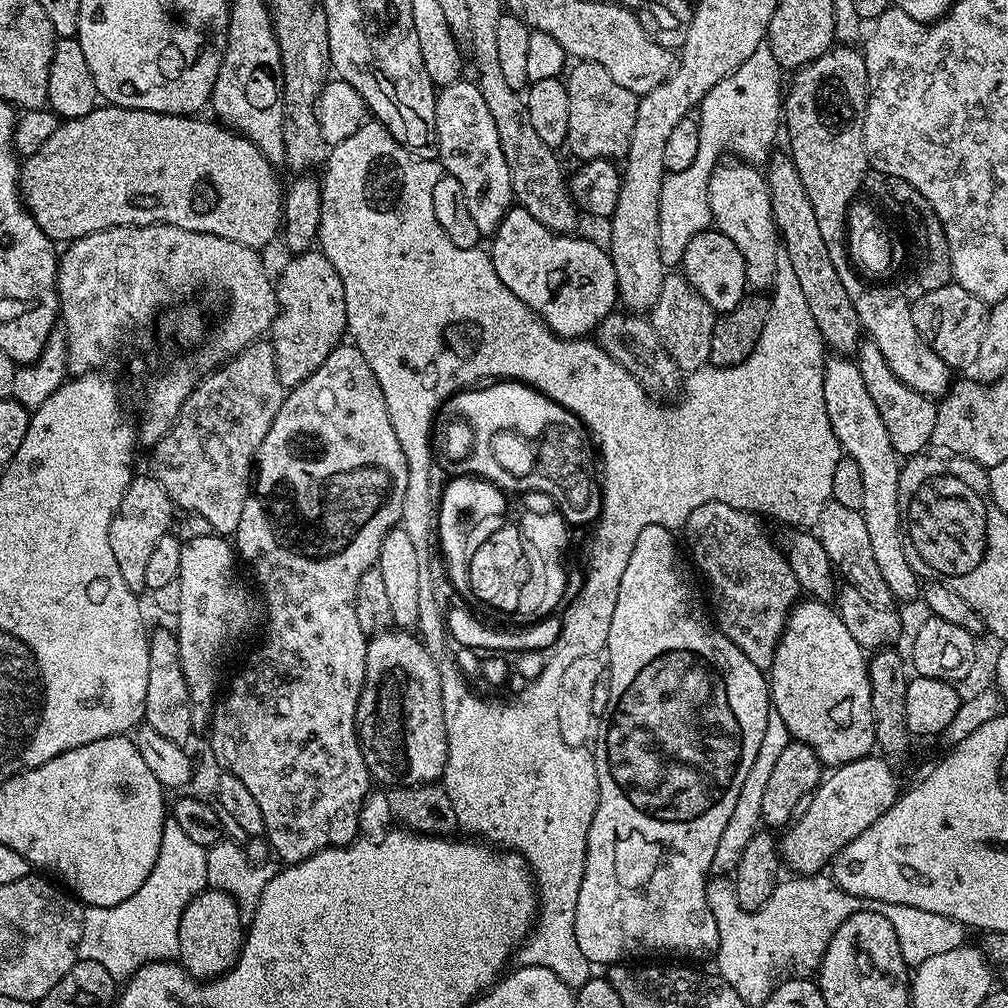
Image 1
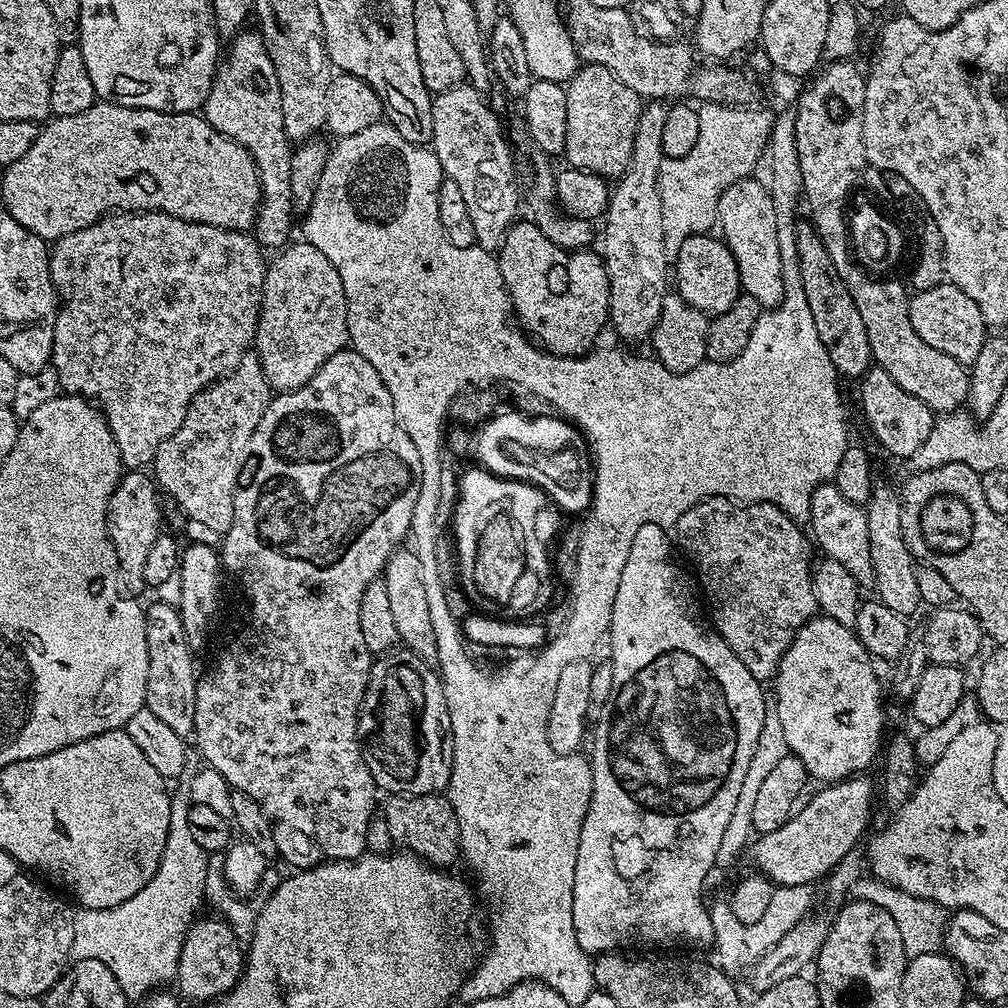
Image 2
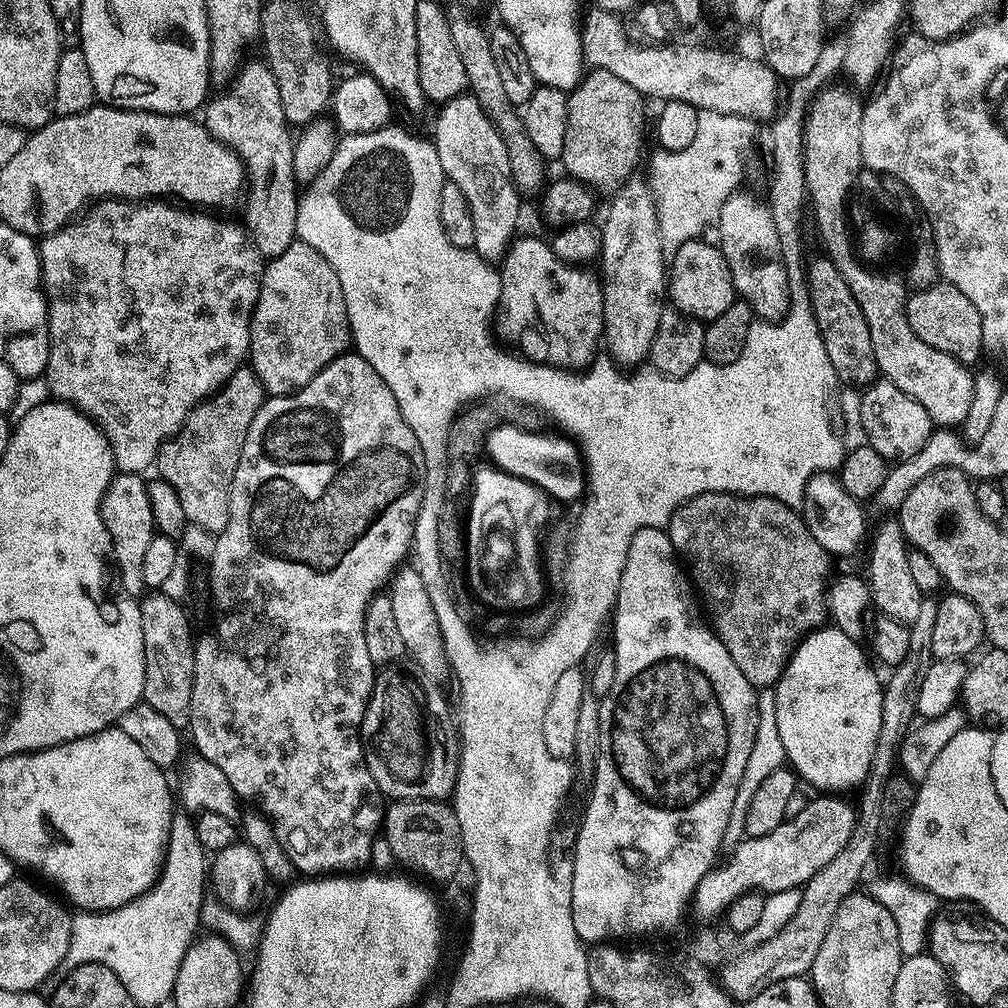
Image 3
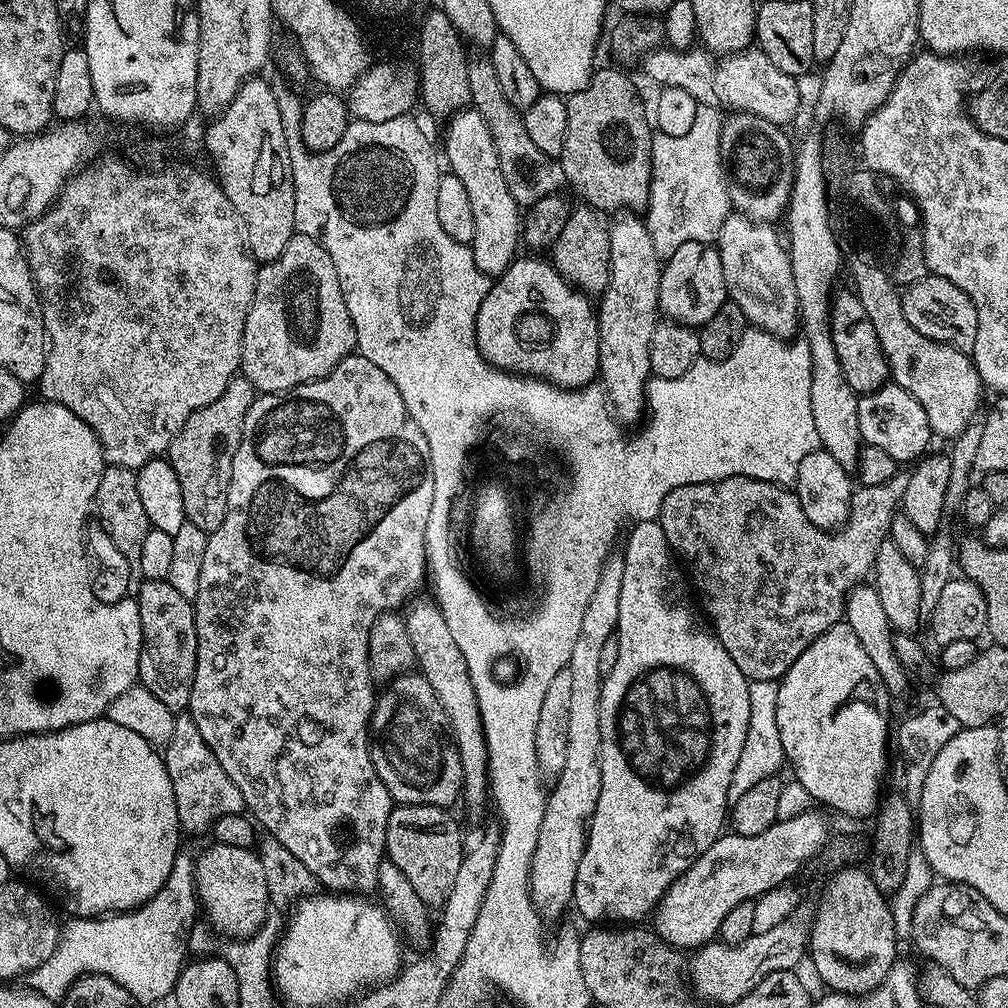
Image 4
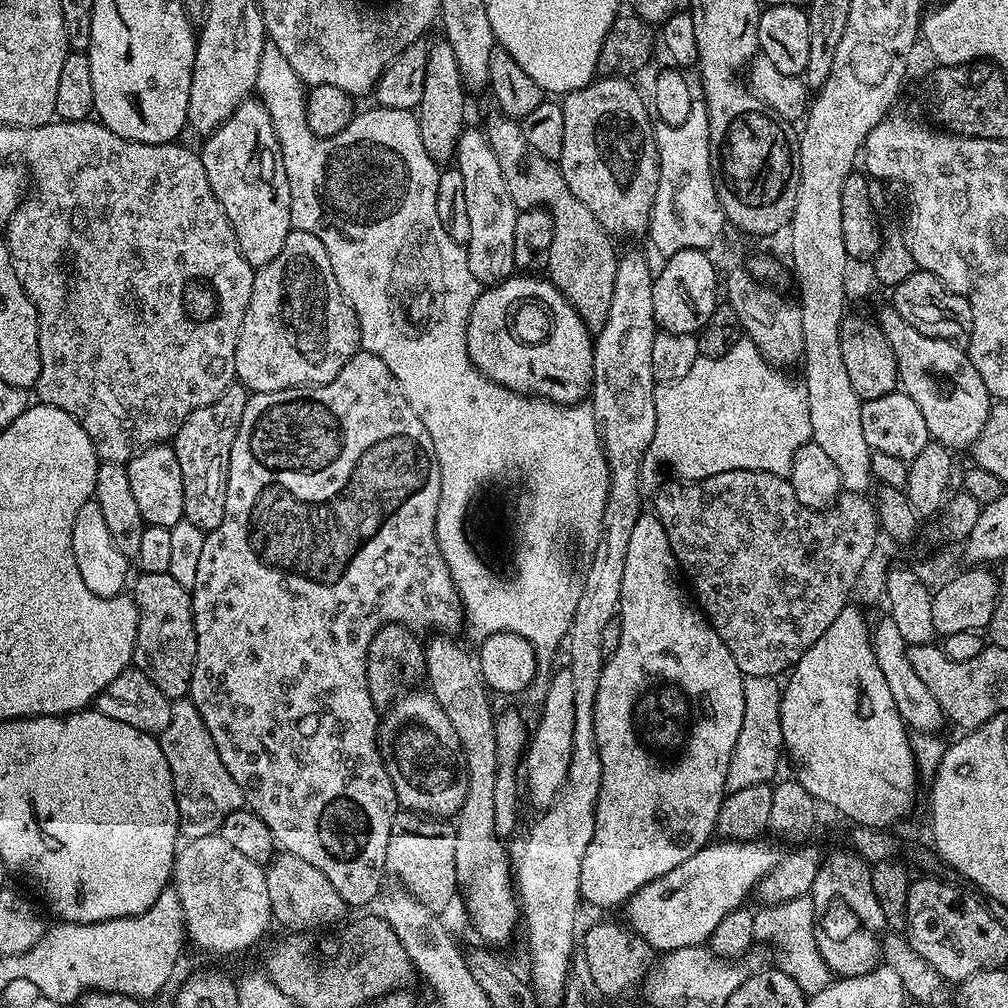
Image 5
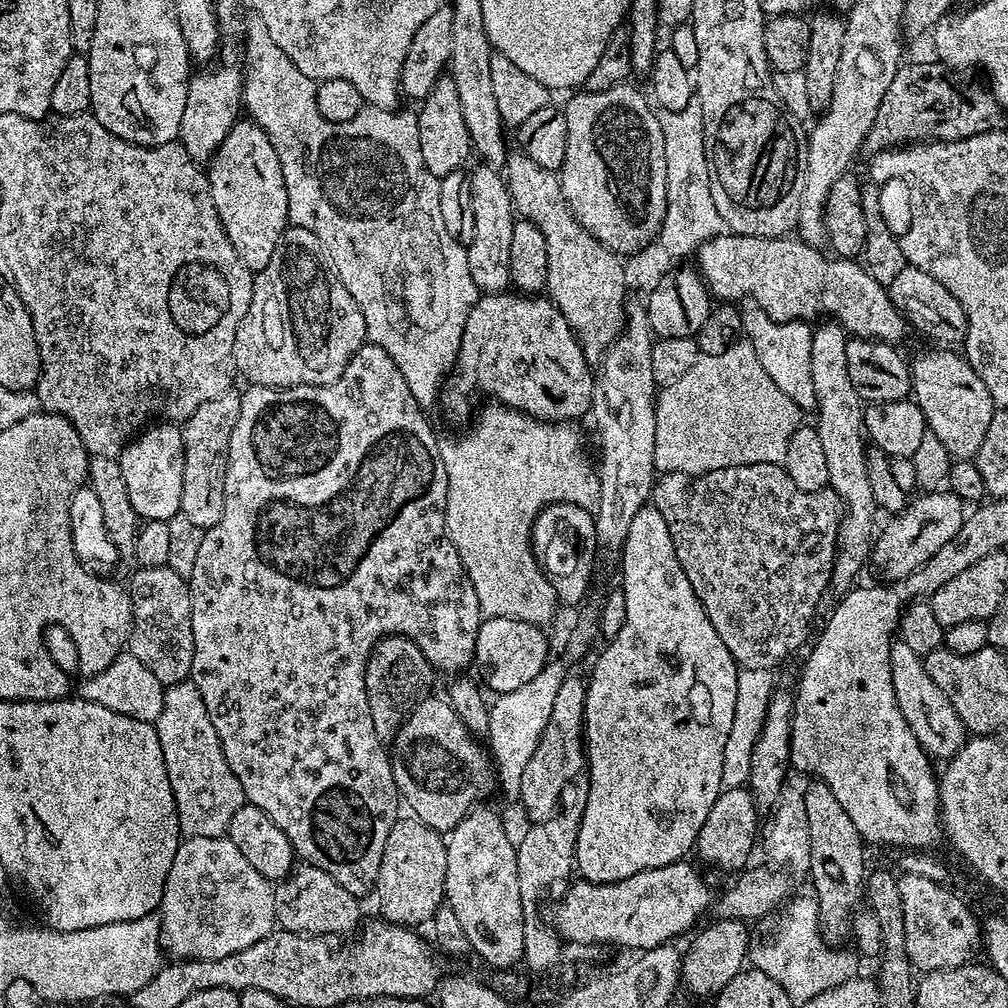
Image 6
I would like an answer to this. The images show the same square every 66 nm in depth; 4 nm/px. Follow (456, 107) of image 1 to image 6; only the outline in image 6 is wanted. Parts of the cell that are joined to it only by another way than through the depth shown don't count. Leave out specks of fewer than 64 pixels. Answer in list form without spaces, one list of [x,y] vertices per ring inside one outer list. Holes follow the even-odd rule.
[[[480,162],[477,165],[477,168],[471,169],[470,172],[470,195],[474,198],[474,238],[466,246],[470,262],[470,278],[474,278],[474,286],[481,293],[495,294],[505,291],[512,282],[510,278],[510,241],[514,235],[517,217],[514,215],[508,184],[503,175],[491,164]]]

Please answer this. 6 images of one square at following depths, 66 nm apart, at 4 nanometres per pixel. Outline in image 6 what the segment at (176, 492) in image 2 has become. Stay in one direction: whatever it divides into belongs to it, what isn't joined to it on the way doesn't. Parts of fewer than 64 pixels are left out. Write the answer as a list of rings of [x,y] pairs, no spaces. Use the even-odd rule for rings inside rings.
[[[229,390],[202,402],[188,420],[183,421],[184,465],[182,466],[182,502],[180,512],[191,518],[198,527],[210,529],[222,518],[224,509],[224,487],[226,486],[226,466],[230,450],[230,434],[238,423],[240,392]]]

